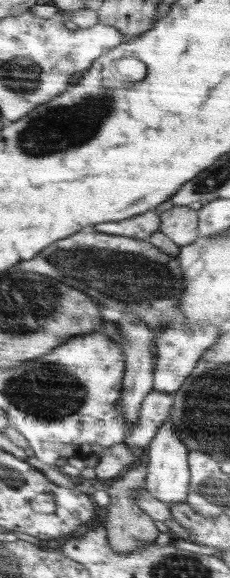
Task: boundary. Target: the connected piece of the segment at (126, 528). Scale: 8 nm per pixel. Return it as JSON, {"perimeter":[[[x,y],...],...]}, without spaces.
{"perimeter":[[[145,460],[141,464],[135,463],[133,467],[124,472],[121,479],[118,479],[108,489],[110,495],[109,506],[104,510],[104,524],[107,529],[107,541],[111,547],[119,553],[129,553],[139,549],[141,545],[155,542],[160,531],[155,526],[155,522],[137,505],[135,494],[144,488],[145,478],[147,478],[147,465]]]}

